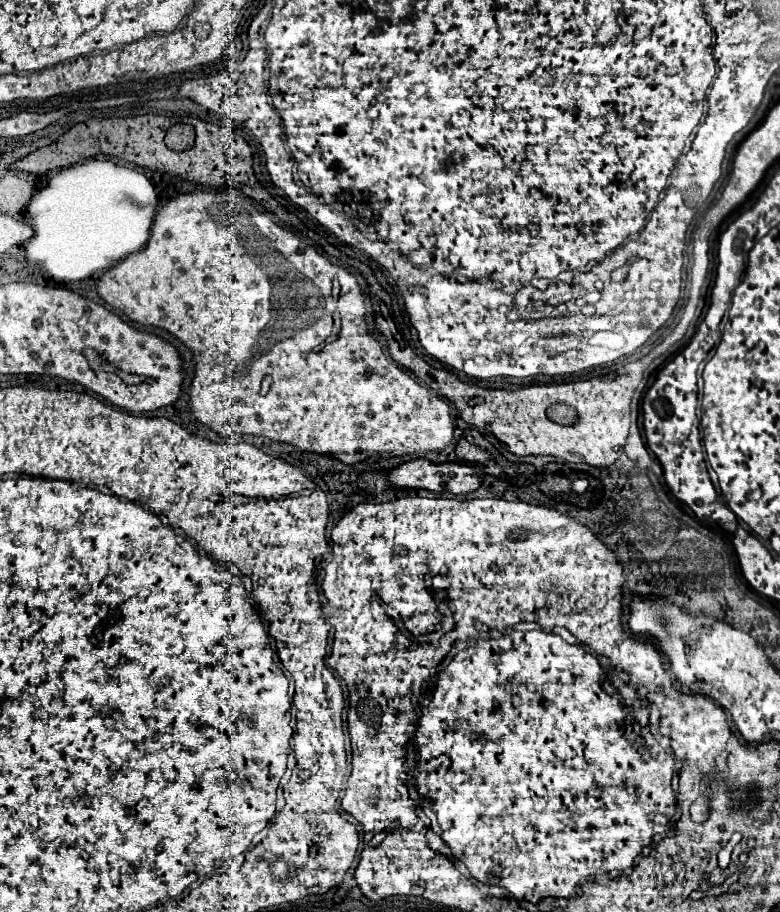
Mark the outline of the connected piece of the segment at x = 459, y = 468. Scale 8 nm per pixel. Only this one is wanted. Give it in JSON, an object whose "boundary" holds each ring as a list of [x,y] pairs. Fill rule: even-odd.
{"boundary":[[[411,460],[389,472],[389,482],[401,488],[425,488],[433,492],[451,492],[465,496],[475,492],[483,478],[471,464],[433,464],[429,460]]]}

